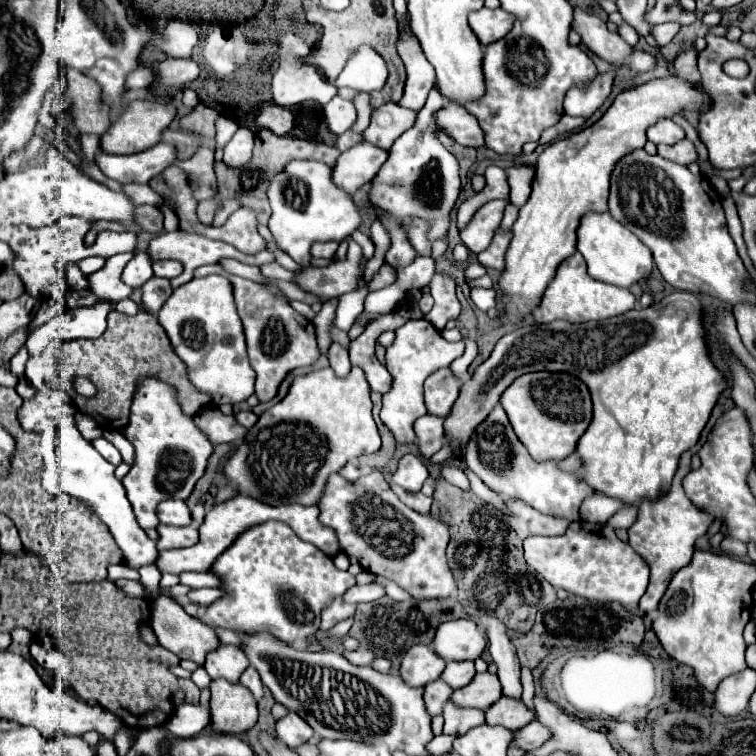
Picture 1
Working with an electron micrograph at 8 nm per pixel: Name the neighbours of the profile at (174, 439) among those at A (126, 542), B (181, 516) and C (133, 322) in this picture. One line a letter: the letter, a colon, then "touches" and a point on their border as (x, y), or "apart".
A: touches (131, 506)
B: touches (163, 501)
C: touches (160, 381)

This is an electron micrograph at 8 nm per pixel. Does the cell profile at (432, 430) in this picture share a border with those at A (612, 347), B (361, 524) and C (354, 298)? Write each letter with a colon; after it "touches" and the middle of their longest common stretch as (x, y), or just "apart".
A: touches (443, 431)
B: apart
C: apart

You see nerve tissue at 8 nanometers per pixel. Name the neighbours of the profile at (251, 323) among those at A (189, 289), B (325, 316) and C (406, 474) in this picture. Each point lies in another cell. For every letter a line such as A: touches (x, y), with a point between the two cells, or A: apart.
A: touches (240, 321)
B: touches (316, 338)
C: apart

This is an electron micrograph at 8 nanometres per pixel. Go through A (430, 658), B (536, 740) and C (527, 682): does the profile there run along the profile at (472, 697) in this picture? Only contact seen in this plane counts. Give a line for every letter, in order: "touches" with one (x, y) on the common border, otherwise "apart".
A: apart
B: apart
C: apart

